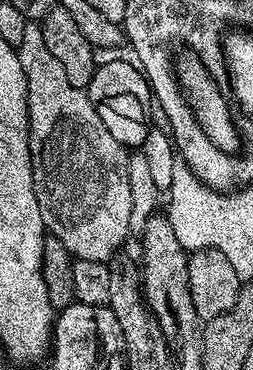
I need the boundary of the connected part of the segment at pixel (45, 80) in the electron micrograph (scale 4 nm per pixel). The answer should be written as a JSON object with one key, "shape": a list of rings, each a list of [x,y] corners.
{"shape":[[[28,22],[25,37],[17,48],[21,69],[25,69],[27,86],[27,116],[29,117],[29,149],[31,172],[37,205],[41,209],[44,228],[75,259],[107,263],[116,258],[115,250],[126,241],[131,229],[131,198],[129,197],[129,173],[127,172],[128,148],[122,147],[105,129],[97,109],[89,101],[86,90],[69,85],[65,69],[61,69],[57,57],[49,53],[45,45],[43,28],[38,22]]]}

